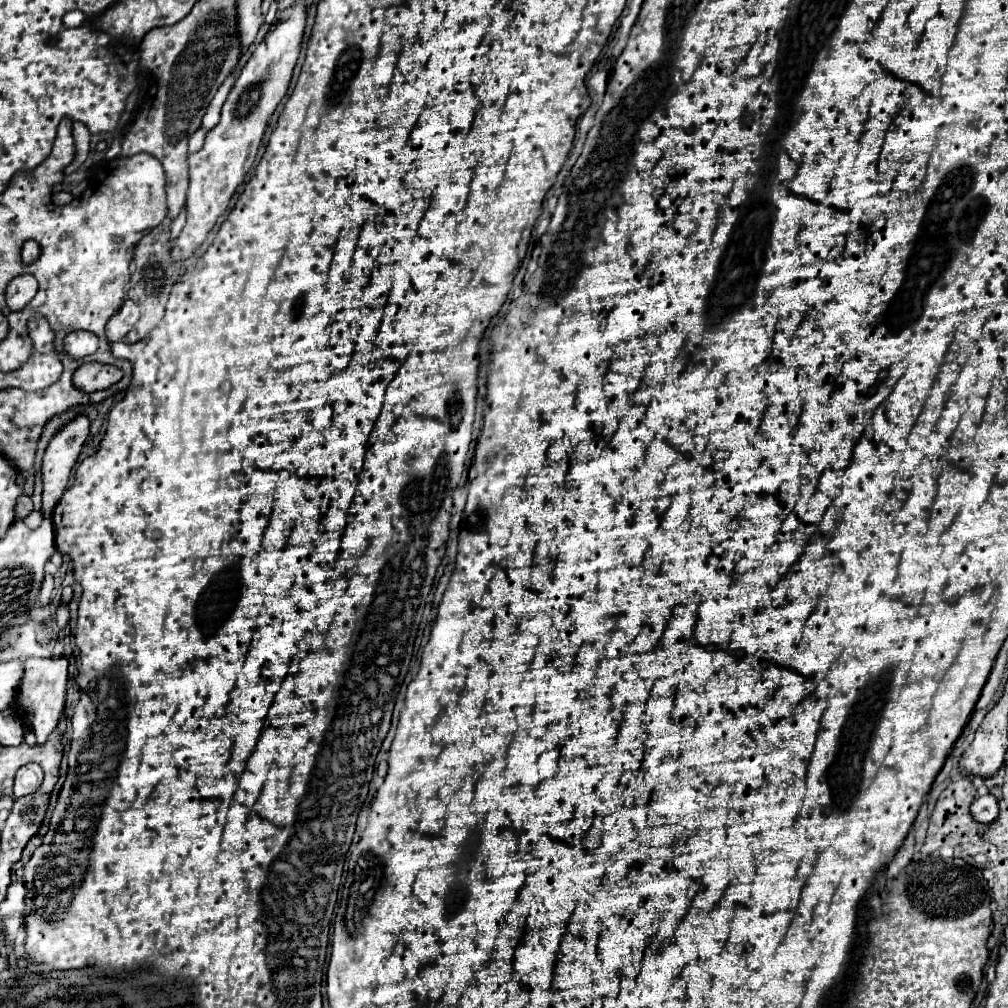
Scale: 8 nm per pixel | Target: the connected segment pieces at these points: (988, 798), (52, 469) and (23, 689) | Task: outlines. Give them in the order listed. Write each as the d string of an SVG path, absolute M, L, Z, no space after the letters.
M986 794L986 796L980 796L972 802L970 806L970 812L974 816L974 820L982 822L982 824L988 824L992 820L996 820L998 816L998 802L992 794Z
M78 414L66 422L48 442L42 458L42 516L52 518L54 506L66 490L70 470L88 436L90 418Z
M26 658L24 660L24 676L20 680L14 710L26 724L30 724L40 744L44 744L58 726L58 720L64 710L64 700L66 700L66 682L68 682L66 658Z

